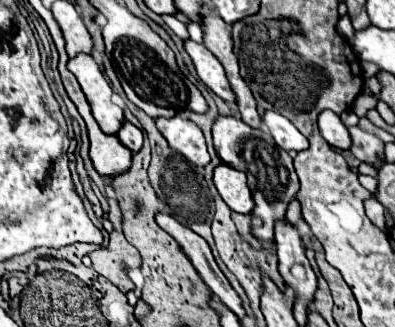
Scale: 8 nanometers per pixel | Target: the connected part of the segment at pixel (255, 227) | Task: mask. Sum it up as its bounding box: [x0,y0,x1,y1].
[213,116,299,246]

